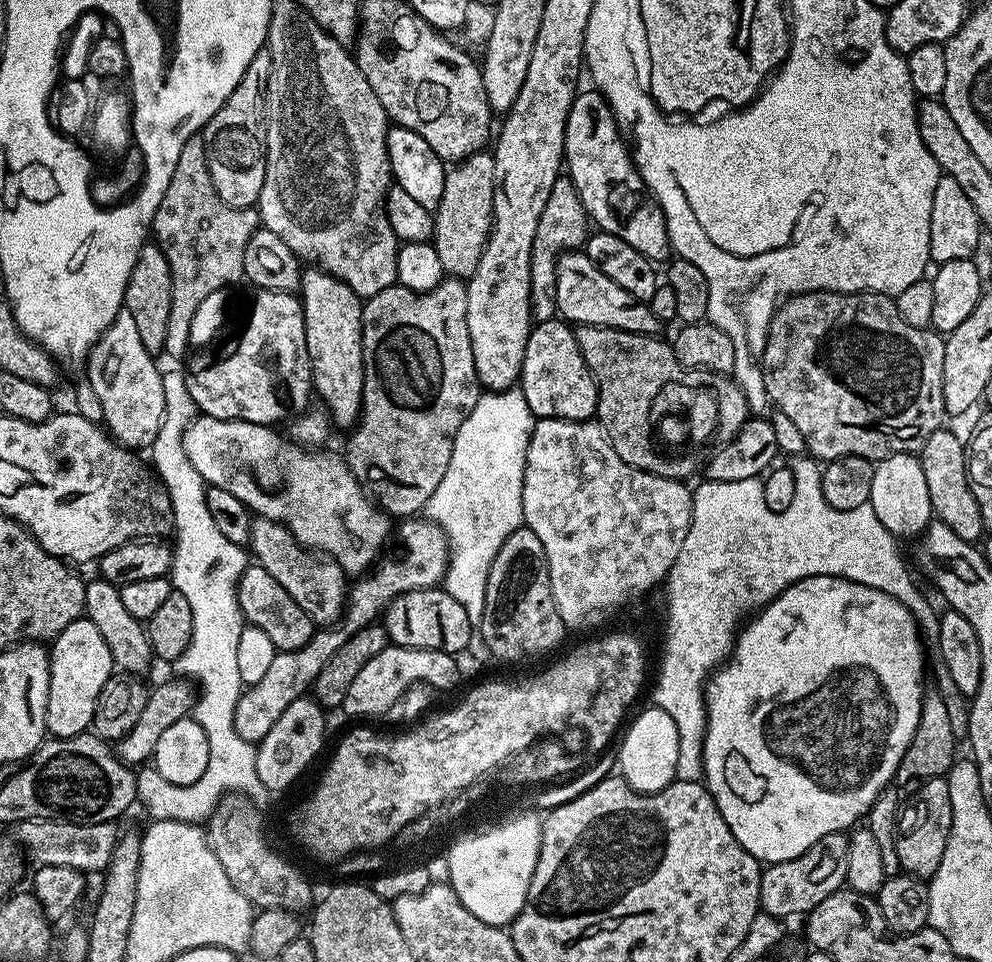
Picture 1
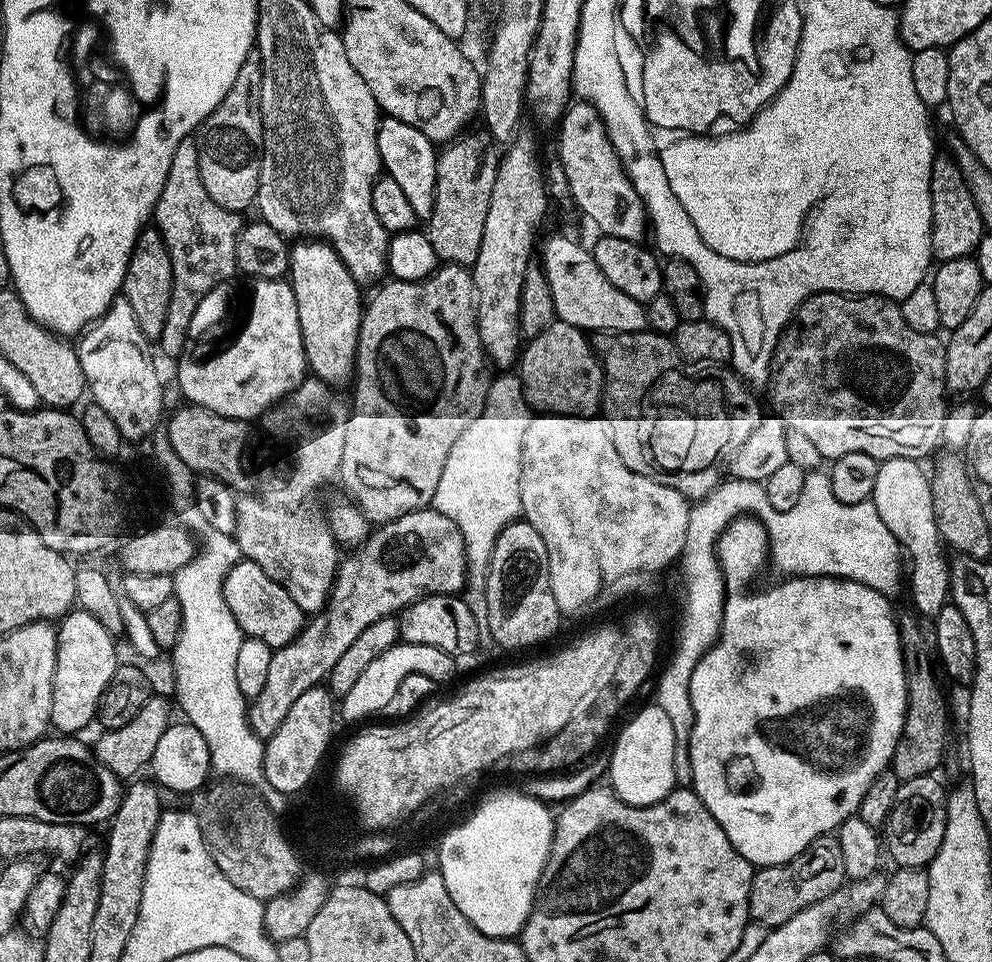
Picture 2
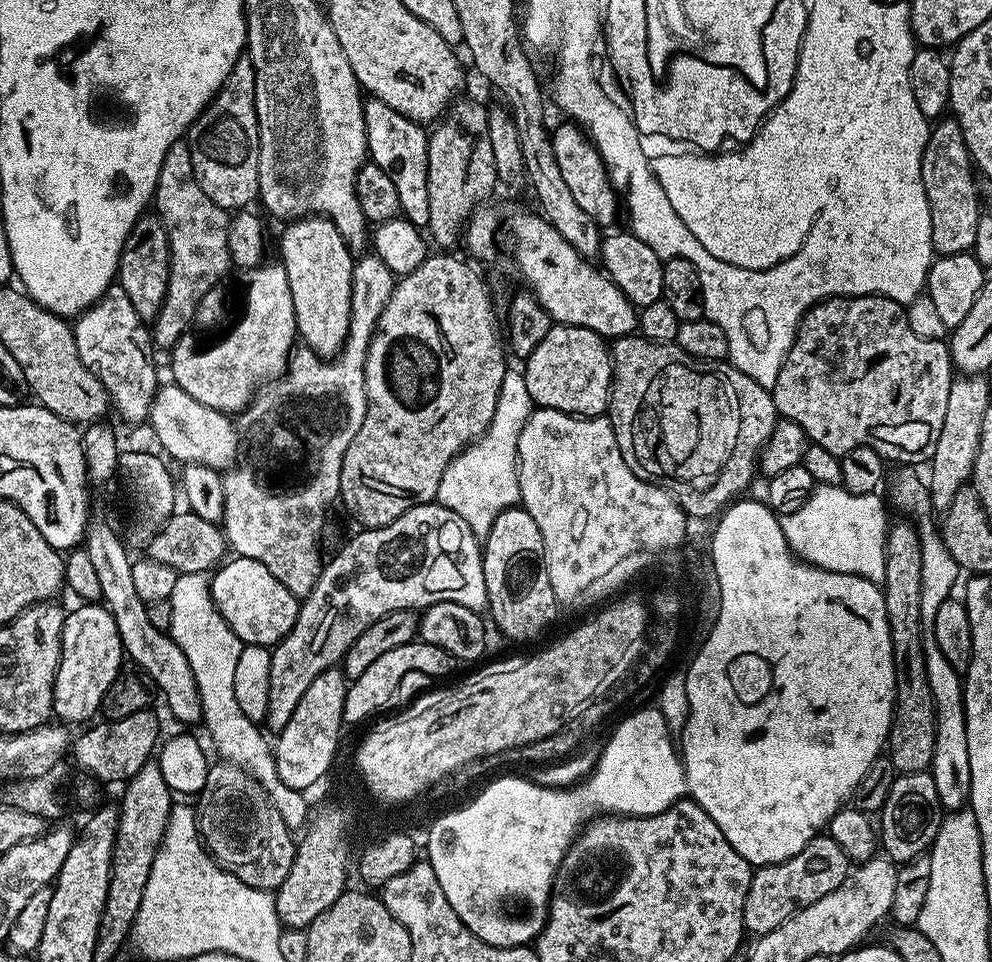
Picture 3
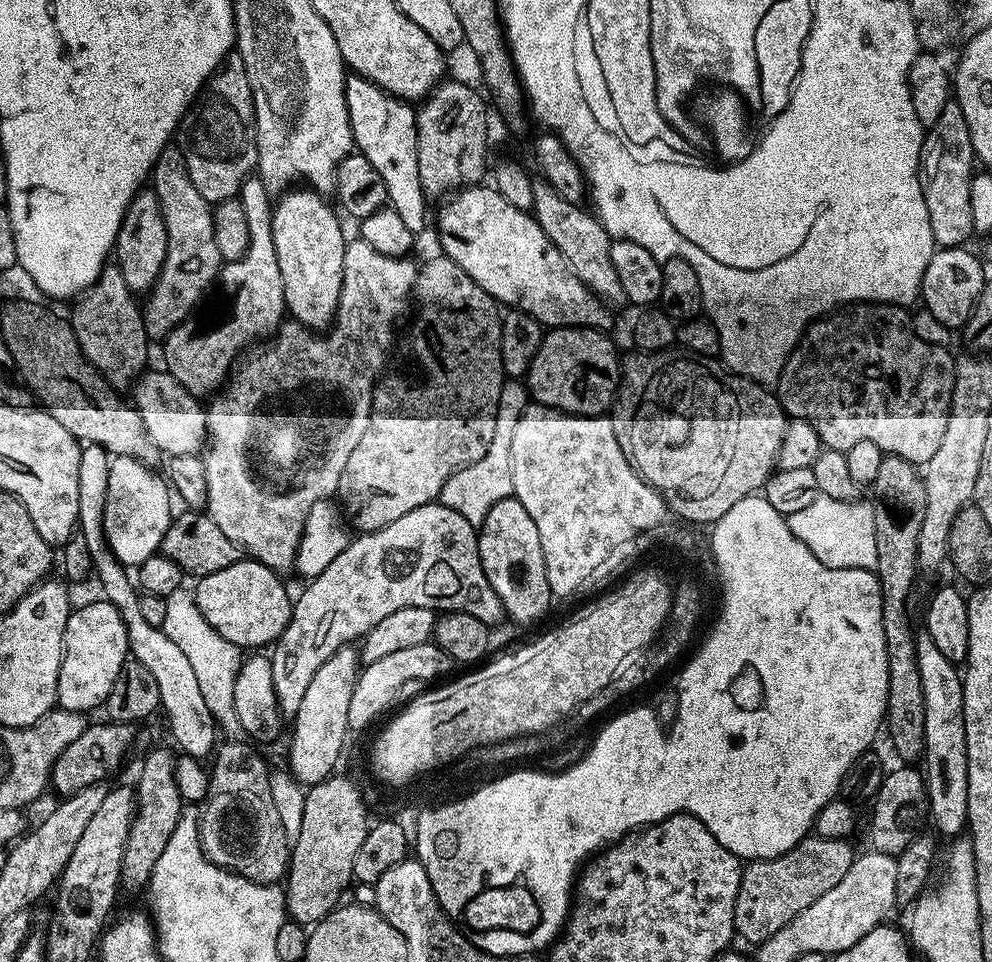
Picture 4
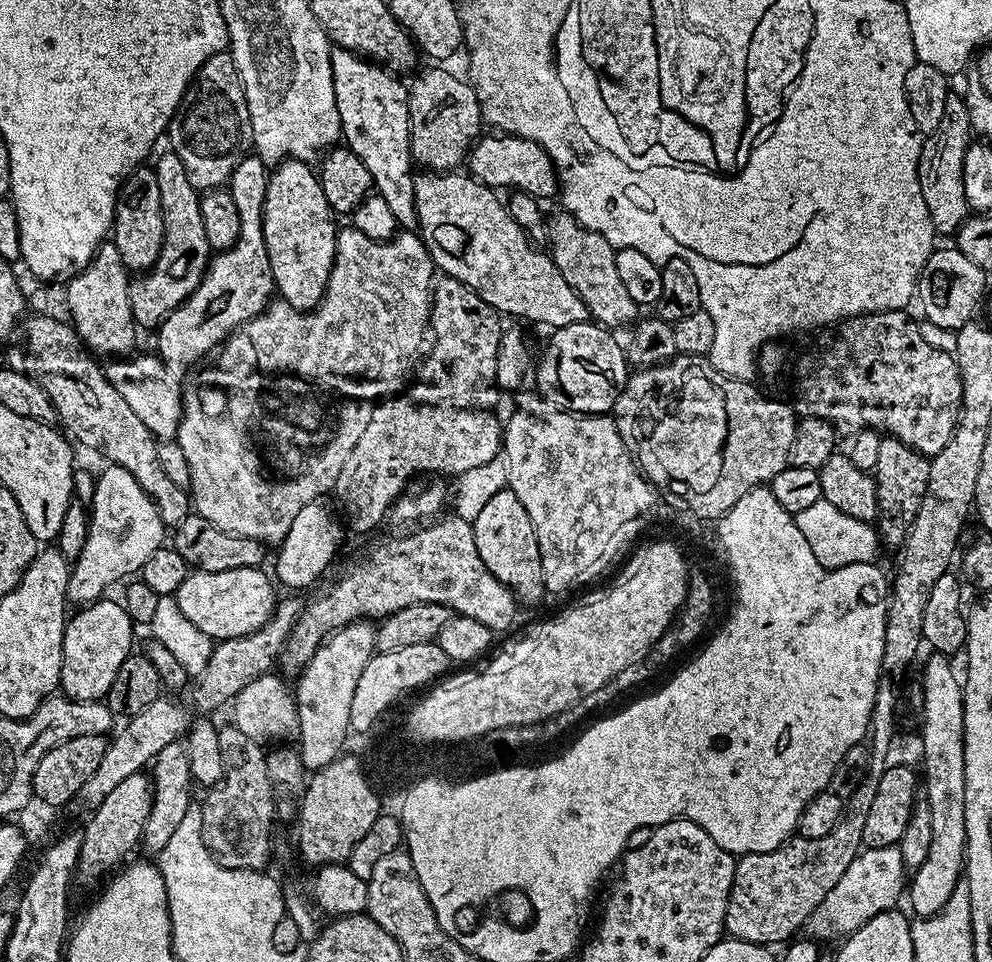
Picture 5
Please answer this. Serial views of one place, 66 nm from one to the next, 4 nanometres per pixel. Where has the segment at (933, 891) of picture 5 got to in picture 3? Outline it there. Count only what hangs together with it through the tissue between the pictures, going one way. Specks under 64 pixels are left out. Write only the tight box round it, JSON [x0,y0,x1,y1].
[923,638,970,811]

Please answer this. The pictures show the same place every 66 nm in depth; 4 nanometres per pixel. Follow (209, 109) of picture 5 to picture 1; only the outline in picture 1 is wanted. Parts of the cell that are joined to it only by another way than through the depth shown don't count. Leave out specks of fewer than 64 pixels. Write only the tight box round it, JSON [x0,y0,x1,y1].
[202,47,270,208]

